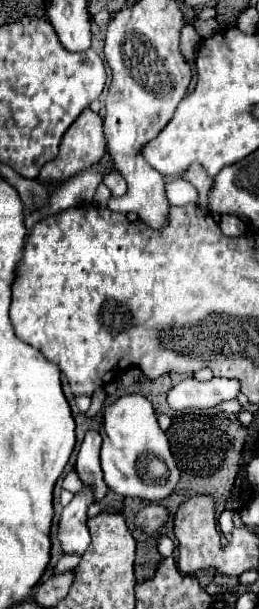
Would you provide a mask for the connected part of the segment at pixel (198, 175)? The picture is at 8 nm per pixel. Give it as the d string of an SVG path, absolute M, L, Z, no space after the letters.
M193 166L193 168L185 174L185 180L189 180L189 182L197 188L197 192L199 192L199 202L197 202L197 206L203 208L203 210L207 210L207 192L209 192L213 180L209 180L207 174L205 174L199 166Z

